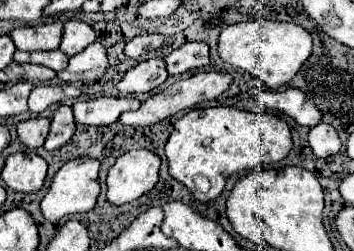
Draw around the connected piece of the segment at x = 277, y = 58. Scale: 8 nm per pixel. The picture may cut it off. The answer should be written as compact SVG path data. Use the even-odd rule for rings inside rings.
M249 20L227 26L219 36L219 56L223 62L237 66L241 70L261 80L271 90L287 84L303 66L311 54L311 34L293 22L273 22L273 20Z

